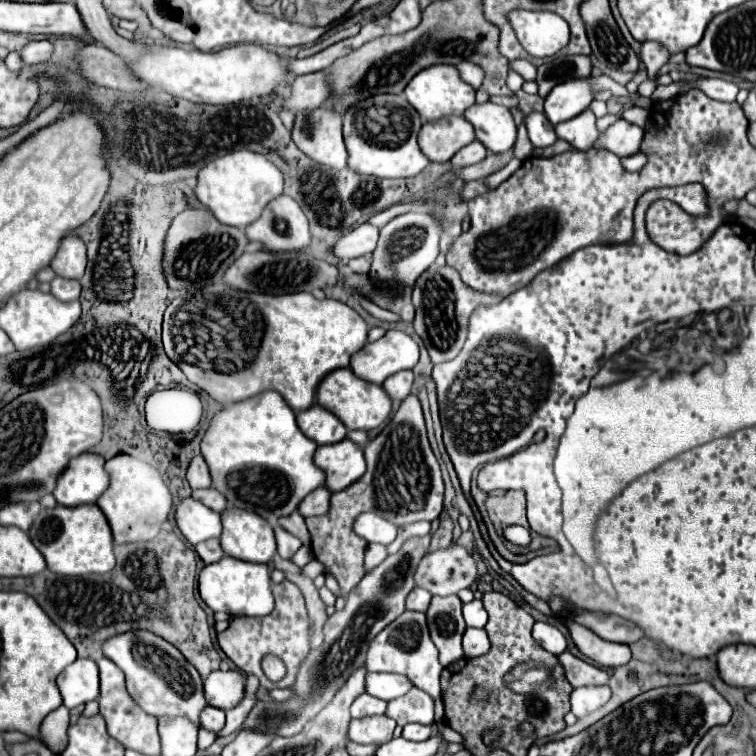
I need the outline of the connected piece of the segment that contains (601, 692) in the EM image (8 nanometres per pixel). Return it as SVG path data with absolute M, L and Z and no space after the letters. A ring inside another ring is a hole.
M608 685L602 687L578 687L572 691L570 695L570 703L572 703L572 713L582 719L588 713L604 707L612 697L612 691Z

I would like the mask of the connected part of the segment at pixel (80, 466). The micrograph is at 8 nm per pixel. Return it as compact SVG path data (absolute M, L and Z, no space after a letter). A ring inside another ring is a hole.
M84 453L74 457L62 471L54 489L54 497L60 505L66 507L96 503L108 485L110 477L104 471L104 457Z

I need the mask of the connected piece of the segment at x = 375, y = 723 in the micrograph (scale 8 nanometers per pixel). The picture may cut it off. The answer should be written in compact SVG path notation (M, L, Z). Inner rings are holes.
M382 715L382 717L364 717L364 719L352 719L350 721L350 729L348 729L348 737L354 743L386 743L392 739L392 731L396 727L396 721Z

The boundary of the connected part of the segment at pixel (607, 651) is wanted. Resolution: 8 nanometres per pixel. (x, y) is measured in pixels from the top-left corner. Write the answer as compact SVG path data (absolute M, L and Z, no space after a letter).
M566 619L566 627L570 629L572 641L580 649L580 653L584 653L588 659L592 659L594 663L598 663L602 667L614 669L614 667L626 665L632 659L628 645L604 641L596 633L592 633L590 629L574 623L572 619Z

